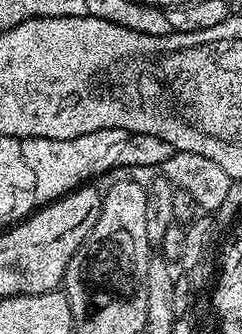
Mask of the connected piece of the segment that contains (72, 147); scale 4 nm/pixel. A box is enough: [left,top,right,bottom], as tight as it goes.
[20,128,131,203]

